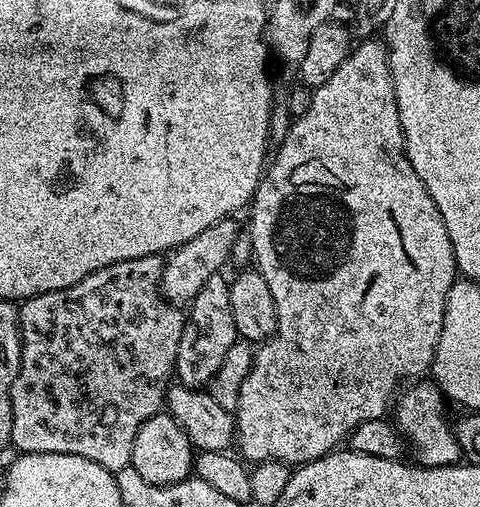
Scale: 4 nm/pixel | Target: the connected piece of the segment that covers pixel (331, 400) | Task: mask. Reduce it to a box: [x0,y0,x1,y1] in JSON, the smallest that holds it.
[234,39,458,466]

